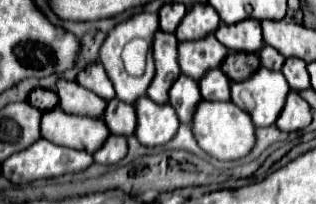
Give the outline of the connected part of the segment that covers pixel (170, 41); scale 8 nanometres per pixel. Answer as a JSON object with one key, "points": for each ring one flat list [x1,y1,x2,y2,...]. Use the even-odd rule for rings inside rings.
{"points":[[157,31,153,37,153,59,155,59,155,77,147,89,147,95,155,103,169,101,169,89,179,77,181,69,177,63,177,37,173,33]]}

